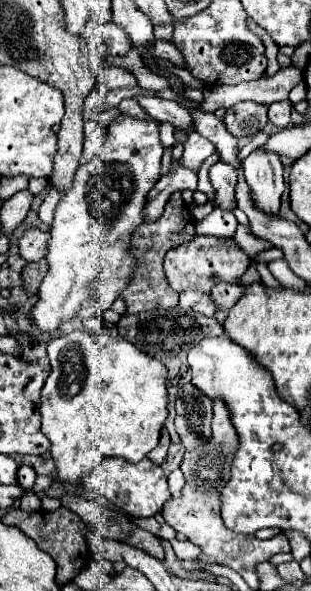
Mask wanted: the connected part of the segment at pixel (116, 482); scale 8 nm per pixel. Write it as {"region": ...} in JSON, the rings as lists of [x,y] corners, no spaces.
{"region":[[[107,457],[95,471],[81,479],[81,487],[85,491],[97,491],[99,495],[125,509],[133,517],[151,517],[161,511],[165,501],[171,499],[167,477],[163,475],[161,467],[149,461],[147,457],[139,463],[129,463],[123,457]]]}

